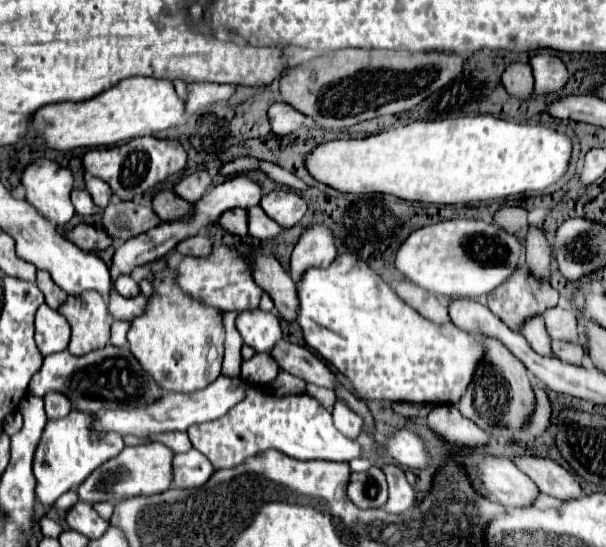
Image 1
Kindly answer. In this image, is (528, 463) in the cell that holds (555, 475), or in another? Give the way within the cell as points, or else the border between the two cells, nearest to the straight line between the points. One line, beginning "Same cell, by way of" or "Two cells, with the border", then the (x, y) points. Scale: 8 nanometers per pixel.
Same cell, by way of (544, 467)

